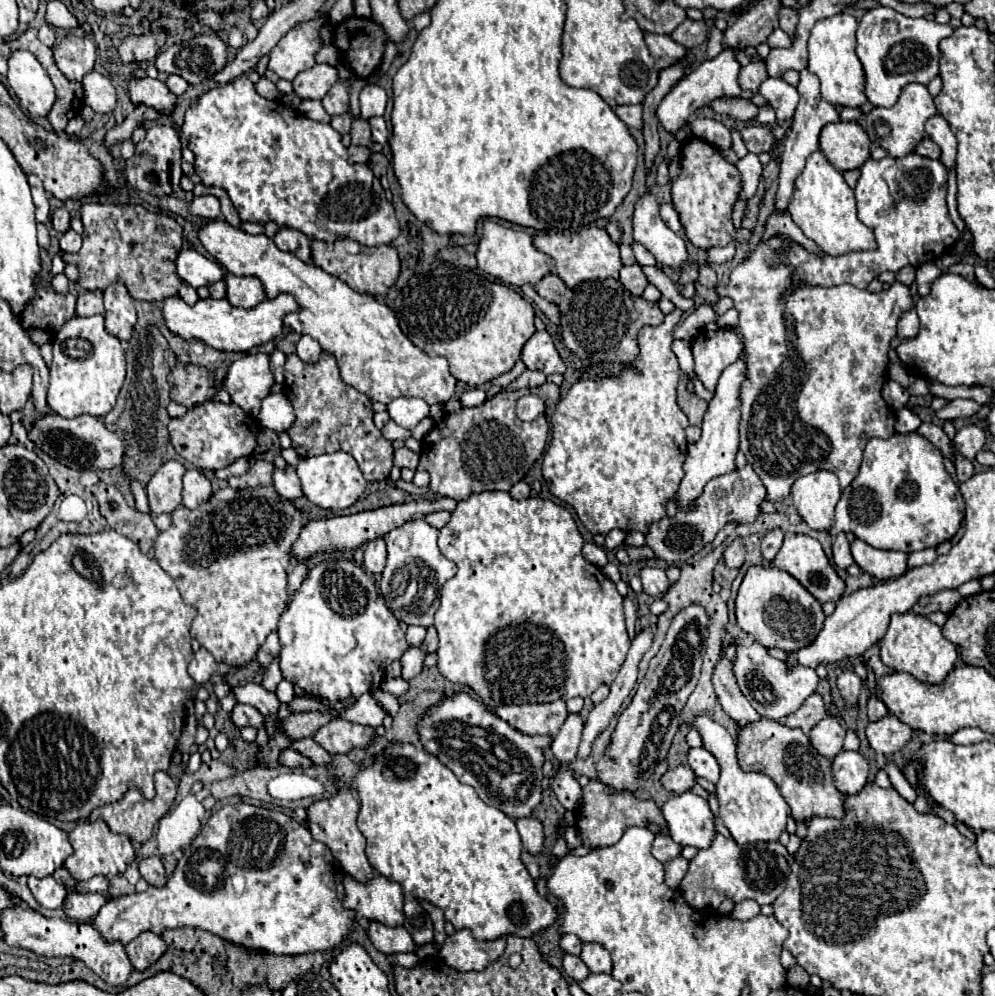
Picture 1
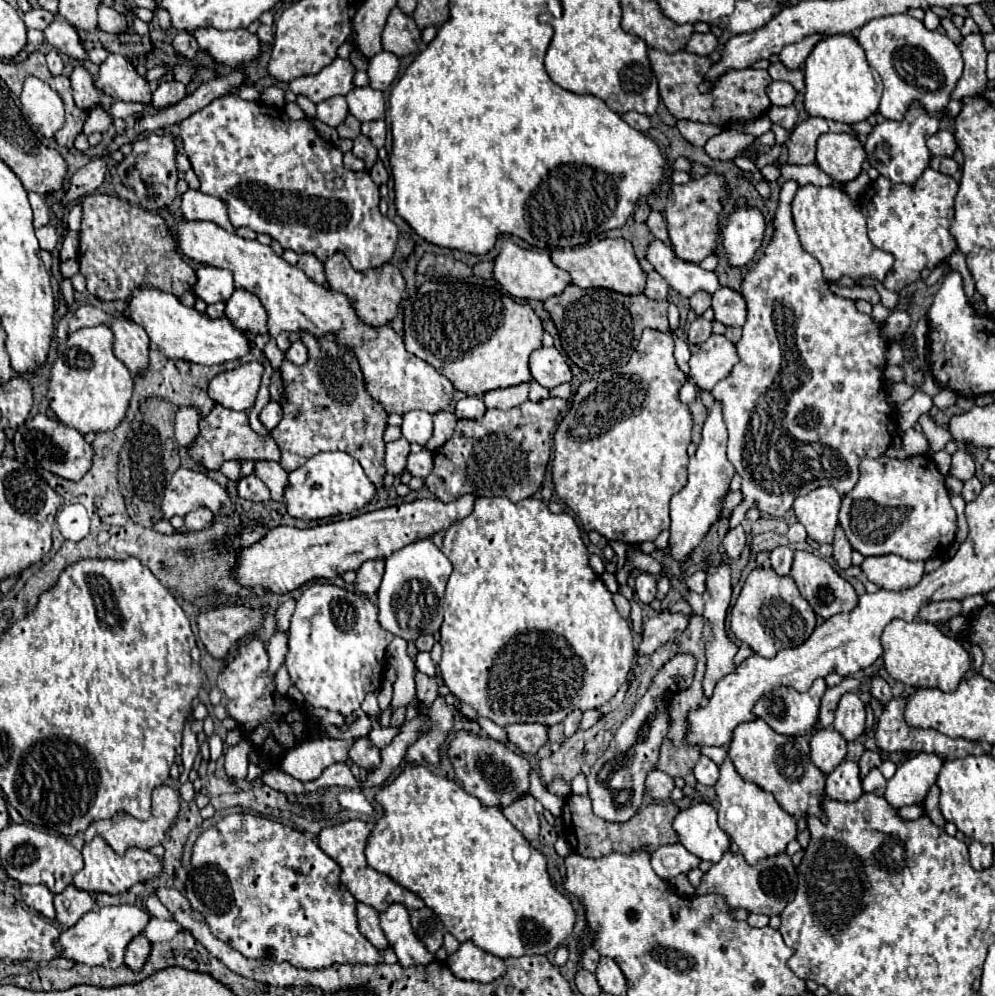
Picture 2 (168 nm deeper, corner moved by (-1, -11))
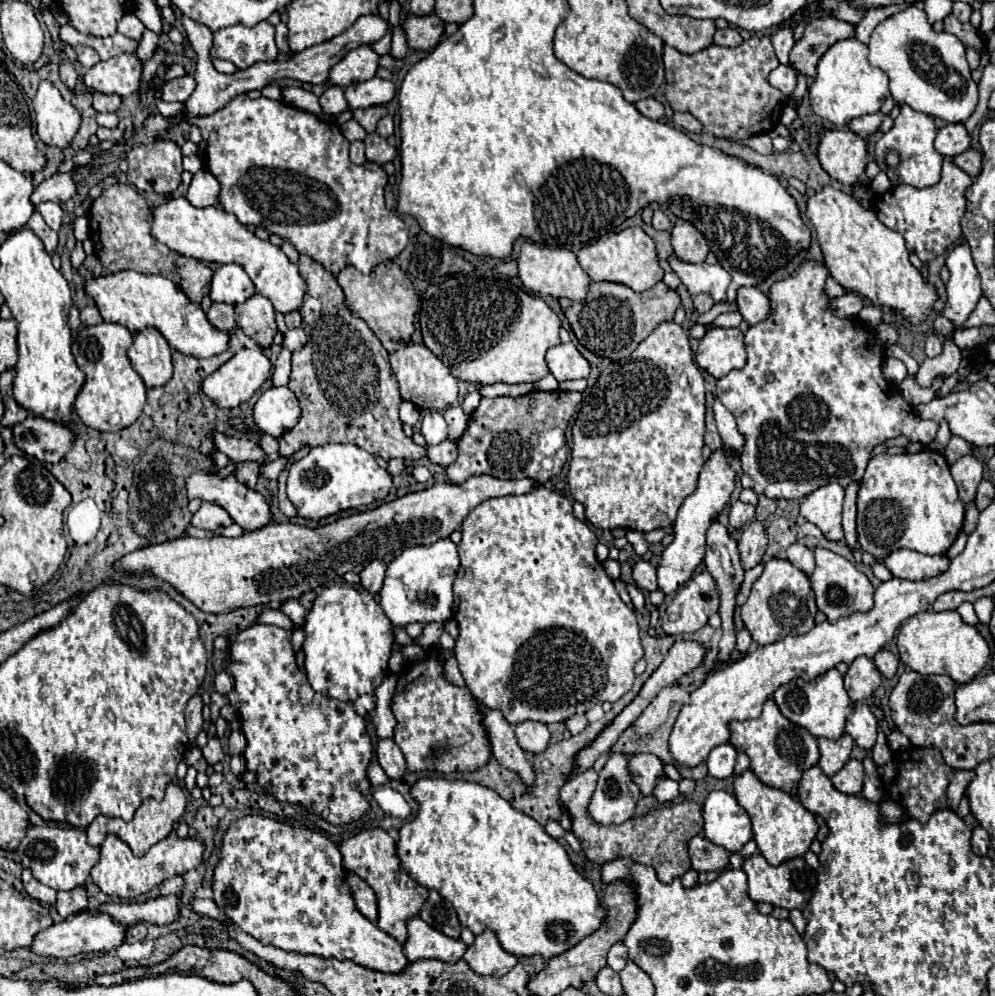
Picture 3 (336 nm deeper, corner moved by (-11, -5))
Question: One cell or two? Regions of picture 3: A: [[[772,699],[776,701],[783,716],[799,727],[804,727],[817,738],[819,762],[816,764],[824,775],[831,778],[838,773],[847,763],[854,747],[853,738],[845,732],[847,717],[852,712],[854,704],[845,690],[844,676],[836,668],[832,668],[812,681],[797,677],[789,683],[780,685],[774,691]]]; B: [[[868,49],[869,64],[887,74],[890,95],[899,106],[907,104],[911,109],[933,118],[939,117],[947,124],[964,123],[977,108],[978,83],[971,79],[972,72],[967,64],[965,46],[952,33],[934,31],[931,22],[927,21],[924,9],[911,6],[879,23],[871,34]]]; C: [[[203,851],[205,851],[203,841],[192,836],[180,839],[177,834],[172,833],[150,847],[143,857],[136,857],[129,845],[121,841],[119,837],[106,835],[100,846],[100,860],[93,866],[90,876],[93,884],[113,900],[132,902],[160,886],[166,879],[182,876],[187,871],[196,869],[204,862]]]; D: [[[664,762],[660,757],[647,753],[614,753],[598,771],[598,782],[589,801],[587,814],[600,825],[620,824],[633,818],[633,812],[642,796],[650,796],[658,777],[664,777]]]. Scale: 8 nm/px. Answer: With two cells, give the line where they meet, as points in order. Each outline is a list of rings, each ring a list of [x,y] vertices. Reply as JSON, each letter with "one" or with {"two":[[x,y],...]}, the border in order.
{"A":{"two":[[845,732],[836,739],[824,736],[817,738]]},"B":"one","C":"one","D":{"two":[[627,754],[628,773],[642,795]]}}

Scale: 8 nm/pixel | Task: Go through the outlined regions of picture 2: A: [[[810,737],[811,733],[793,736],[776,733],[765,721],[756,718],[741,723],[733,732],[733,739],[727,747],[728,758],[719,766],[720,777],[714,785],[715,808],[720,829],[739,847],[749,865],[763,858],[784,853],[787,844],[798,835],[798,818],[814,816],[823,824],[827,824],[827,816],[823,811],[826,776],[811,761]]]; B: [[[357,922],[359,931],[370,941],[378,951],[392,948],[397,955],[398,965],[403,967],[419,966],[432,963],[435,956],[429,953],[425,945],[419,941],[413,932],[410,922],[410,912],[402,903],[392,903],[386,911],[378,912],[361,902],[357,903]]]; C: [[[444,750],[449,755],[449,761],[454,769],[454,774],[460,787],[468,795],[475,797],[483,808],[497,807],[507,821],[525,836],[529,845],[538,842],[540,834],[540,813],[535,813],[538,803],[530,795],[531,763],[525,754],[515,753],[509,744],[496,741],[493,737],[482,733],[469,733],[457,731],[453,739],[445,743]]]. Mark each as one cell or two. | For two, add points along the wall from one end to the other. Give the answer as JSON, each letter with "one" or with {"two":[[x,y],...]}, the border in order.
{"A":{"two":[[728,757],[742,778],[767,789],[783,809],[797,818]]},"B":{"two":[[379,912],[379,926],[384,937],[392,947]]},"C":{"two":[[529,794],[521,796],[502,810]]}}

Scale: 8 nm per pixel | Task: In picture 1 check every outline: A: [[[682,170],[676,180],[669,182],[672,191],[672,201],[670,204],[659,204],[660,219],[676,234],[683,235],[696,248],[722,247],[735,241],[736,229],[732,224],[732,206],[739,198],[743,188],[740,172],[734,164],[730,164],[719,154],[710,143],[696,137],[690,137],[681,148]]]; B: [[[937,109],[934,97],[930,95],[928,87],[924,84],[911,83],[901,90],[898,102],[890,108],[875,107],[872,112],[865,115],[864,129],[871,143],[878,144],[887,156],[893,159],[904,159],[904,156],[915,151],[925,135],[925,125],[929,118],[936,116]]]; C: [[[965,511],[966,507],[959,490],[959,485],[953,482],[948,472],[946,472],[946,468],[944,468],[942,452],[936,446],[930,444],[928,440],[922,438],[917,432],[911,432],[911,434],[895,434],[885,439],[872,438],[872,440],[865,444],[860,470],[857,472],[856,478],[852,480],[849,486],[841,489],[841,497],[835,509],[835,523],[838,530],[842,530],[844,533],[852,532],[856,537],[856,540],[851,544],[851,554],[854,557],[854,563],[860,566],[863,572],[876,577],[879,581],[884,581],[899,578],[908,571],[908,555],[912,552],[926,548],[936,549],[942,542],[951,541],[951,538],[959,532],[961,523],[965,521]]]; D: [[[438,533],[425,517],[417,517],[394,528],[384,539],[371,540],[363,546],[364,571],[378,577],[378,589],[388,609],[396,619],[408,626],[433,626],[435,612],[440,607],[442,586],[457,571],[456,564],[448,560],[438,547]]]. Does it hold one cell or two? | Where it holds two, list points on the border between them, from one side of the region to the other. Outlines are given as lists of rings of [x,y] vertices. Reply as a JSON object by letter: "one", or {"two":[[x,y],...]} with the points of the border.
{"A":{"two":[[670,203],[679,217],[683,234]]},"B":"one","C":{"two":[[856,539],[861,539],[869,545],[881,549],[901,550],[909,554]]},"D":{"two":[[384,539],[386,563],[381,574],[377,576]]}}

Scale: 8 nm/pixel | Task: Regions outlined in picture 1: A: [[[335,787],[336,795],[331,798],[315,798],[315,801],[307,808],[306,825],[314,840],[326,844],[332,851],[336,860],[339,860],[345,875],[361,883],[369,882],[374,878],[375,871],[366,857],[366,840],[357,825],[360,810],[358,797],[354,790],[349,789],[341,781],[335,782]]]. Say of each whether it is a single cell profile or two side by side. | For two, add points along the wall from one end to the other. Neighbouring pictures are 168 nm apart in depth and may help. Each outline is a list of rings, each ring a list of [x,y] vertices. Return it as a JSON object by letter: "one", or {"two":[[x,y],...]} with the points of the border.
{"A":"one"}

